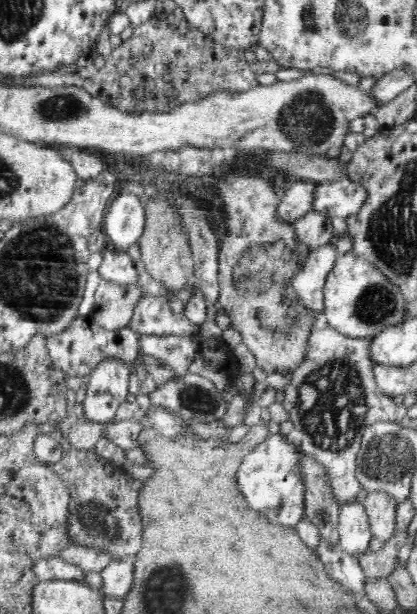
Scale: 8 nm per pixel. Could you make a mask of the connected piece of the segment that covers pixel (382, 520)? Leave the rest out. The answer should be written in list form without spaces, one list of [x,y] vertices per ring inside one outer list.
[[[370,492],[361,504],[364,504],[372,536],[382,542],[388,541],[396,531],[392,497],[385,492]]]

